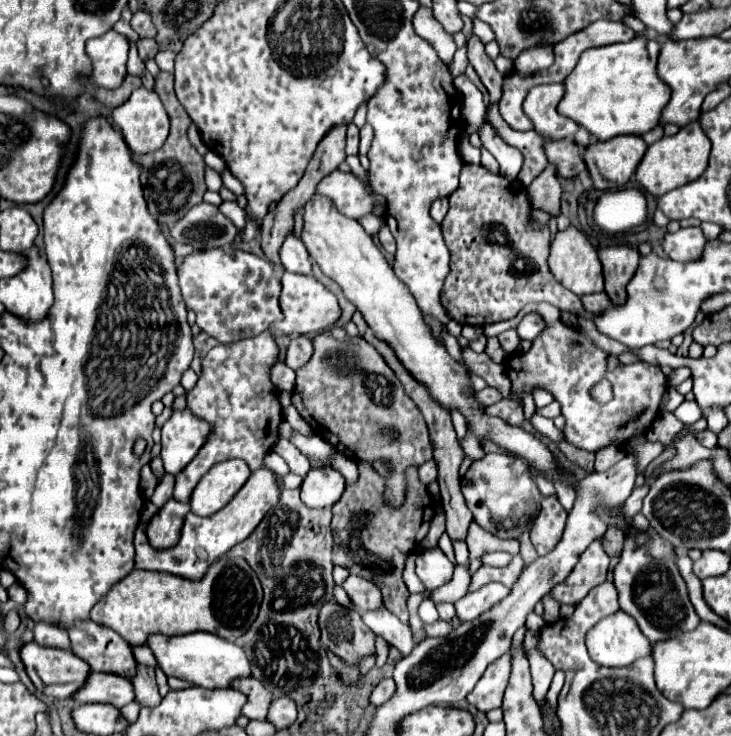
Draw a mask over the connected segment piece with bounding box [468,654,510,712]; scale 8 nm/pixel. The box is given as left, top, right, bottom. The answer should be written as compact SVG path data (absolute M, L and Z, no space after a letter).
M504 654L486 668L480 682L468 694L468 702L482 712L500 708L508 676L510 676L510 654Z

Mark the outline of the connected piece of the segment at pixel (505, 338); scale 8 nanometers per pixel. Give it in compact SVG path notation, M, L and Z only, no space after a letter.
M506 330L506 332L502 332L502 334L498 336L498 340L500 340L500 344L502 344L502 348L504 348L506 352L514 352L514 350L518 348L518 344L520 344L520 338L518 338L516 330Z

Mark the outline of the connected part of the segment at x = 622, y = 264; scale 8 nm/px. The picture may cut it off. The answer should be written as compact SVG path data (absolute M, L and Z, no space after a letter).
M630 244L600 246L598 258L604 268L606 294L610 296L612 304L624 304L626 302L626 284L630 282L632 274L638 268L638 262L640 262L638 248L634 248Z

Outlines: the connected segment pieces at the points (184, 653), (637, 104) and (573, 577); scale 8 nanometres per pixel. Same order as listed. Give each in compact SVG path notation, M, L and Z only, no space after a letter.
M190 632L184 636L152 634L146 644L156 658L156 666L166 676L176 676L204 688L228 688L234 678L250 676L250 662L244 650L224 638L220 640L220 636L212 636L210 632Z
M634 36L634 40L628 42L586 50L574 72L564 80L566 94L558 112L576 120L594 140L610 140L620 134L642 136L656 128L660 112L670 100L670 88L656 72L658 52L660 42L648 40L646 36Z
M595 540L590 546L580 555L580 558L568 575L568 577L554 588L552 596L562 602L562 604L578 604L596 584L602 584L608 578L610 572L610 558L602 548L602 542Z

